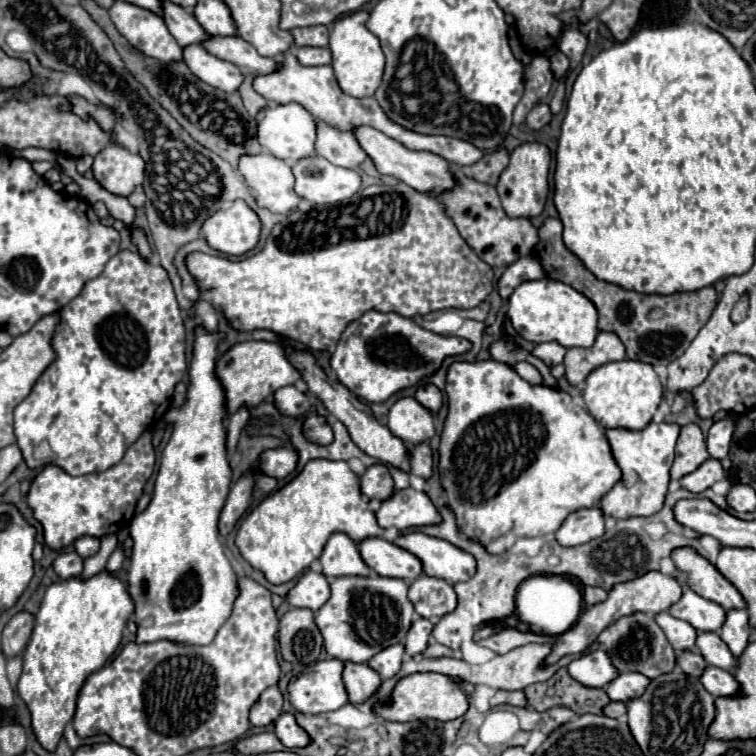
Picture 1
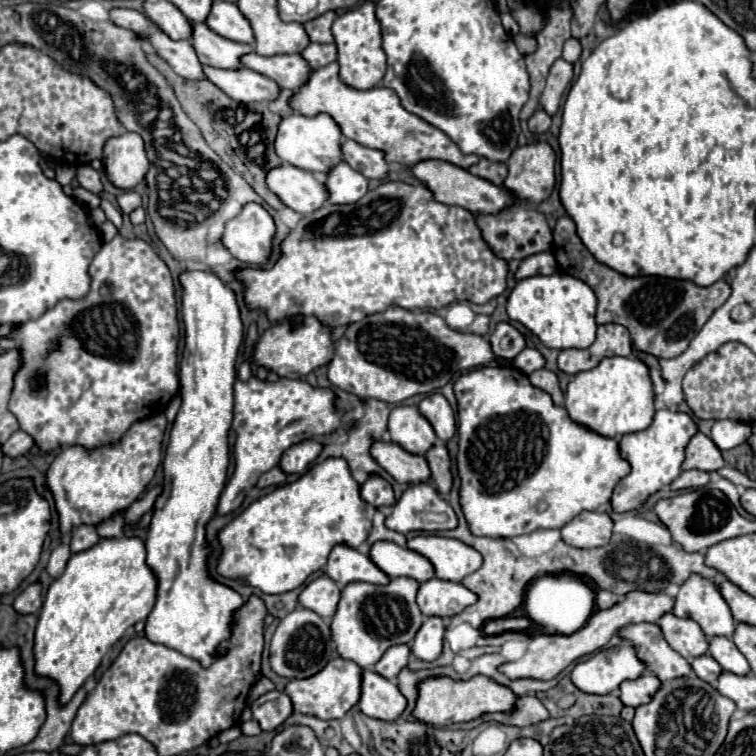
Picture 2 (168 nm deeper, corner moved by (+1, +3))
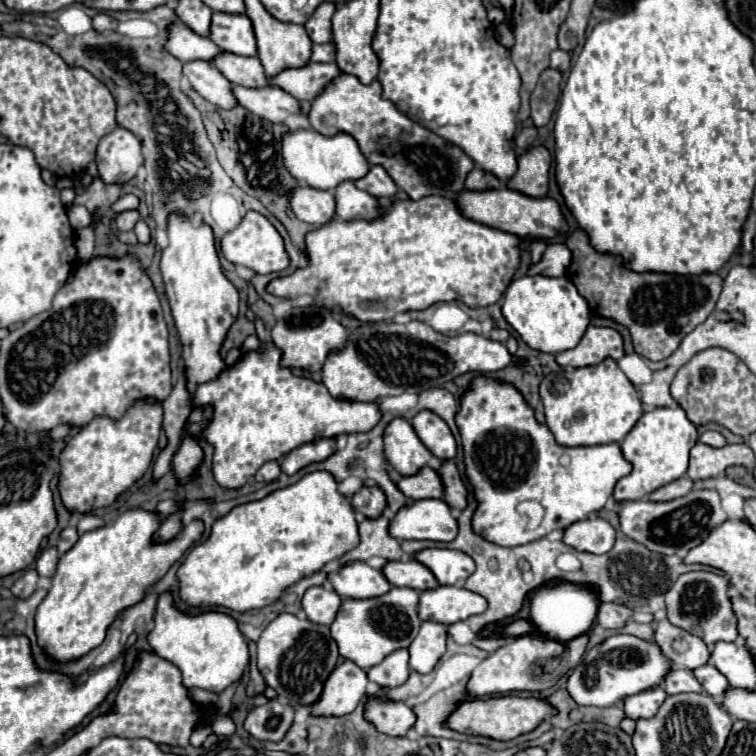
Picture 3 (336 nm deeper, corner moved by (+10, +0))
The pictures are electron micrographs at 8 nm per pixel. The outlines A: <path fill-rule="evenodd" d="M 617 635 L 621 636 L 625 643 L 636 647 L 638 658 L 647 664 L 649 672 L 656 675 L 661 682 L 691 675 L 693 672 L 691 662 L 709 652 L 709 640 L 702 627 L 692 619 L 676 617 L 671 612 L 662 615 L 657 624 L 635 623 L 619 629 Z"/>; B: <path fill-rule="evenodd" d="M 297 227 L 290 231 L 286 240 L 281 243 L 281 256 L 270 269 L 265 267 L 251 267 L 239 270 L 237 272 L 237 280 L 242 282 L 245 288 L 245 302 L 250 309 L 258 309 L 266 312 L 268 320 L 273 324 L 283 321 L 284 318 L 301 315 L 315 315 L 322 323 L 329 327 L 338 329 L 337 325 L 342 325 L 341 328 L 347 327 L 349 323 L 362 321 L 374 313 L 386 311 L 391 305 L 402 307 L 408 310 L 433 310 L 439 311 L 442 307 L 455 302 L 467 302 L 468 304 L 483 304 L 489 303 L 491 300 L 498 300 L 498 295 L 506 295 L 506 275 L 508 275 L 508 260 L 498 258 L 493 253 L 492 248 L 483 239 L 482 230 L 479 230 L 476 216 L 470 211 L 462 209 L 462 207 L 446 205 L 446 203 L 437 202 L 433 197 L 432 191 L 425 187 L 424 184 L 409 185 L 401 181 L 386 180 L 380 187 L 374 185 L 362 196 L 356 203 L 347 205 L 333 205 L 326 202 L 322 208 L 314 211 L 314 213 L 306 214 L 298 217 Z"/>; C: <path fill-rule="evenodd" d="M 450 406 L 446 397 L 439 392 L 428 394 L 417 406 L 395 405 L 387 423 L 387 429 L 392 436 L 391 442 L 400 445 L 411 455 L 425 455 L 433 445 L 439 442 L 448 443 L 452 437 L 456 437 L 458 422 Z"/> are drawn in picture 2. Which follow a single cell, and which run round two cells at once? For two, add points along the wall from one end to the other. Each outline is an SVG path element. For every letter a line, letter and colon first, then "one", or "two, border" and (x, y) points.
A: two, border (657, 624), (665, 640), (690, 662)
B: one
C: two, border (417, 406), (417, 409), (431, 426), (433, 433), (439, 441)

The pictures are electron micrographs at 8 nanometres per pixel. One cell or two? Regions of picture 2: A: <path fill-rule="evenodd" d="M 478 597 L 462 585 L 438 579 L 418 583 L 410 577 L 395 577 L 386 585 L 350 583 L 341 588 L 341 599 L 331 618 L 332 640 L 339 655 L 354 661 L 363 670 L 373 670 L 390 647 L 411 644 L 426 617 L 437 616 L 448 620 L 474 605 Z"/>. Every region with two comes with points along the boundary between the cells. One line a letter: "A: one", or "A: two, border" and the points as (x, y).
A: two, border (421, 584), (417, 588), (416, 604), (426, 616)

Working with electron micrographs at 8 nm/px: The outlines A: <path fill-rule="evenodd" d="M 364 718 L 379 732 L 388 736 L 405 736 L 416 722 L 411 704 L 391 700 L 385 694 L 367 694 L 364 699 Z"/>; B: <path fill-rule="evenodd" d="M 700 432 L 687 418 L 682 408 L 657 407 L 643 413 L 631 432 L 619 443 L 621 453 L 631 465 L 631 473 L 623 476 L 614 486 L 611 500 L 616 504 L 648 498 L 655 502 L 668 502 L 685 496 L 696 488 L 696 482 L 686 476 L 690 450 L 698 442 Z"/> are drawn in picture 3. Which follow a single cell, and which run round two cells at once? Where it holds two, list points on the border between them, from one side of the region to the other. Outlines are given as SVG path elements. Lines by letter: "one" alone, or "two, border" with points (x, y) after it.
A: one
B: two, border (685, 476), (682, 475), (661, 485), (647, 497)

